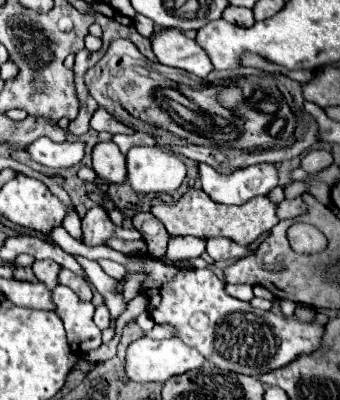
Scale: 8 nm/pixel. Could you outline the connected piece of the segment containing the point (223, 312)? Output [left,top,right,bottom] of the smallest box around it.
[116,254,324,376]

